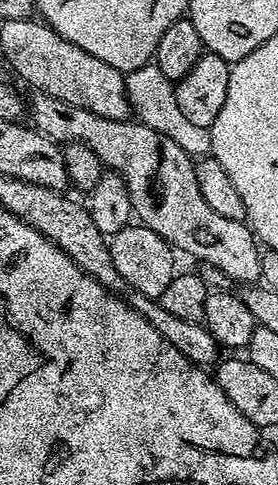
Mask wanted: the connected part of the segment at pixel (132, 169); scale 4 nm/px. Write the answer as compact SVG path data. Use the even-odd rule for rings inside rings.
M42 94L36 95L29 104L29 120L34 127L43 132L50 140L56 142L78 142L87 144L93 154L97 154L104 169L113 171L125 182L129 190L129 198L134 215L138 223L144 224L149 230L161 234L172 249L180 253L188 252L191 256L197 256L201 260L220 268L225 275L233 280L247 280L243 282L255 282L260 279L261 270L261 244L254 232L244 221L225 218L205 202L201 194L201 186L197 184L195 173L195 160L173 138L165 138L157 130L140 124L134 119L115 120L103 118L101 114L93 110L85 110L81 106L73 106L73 102L65 102L61 98L53 98Z

